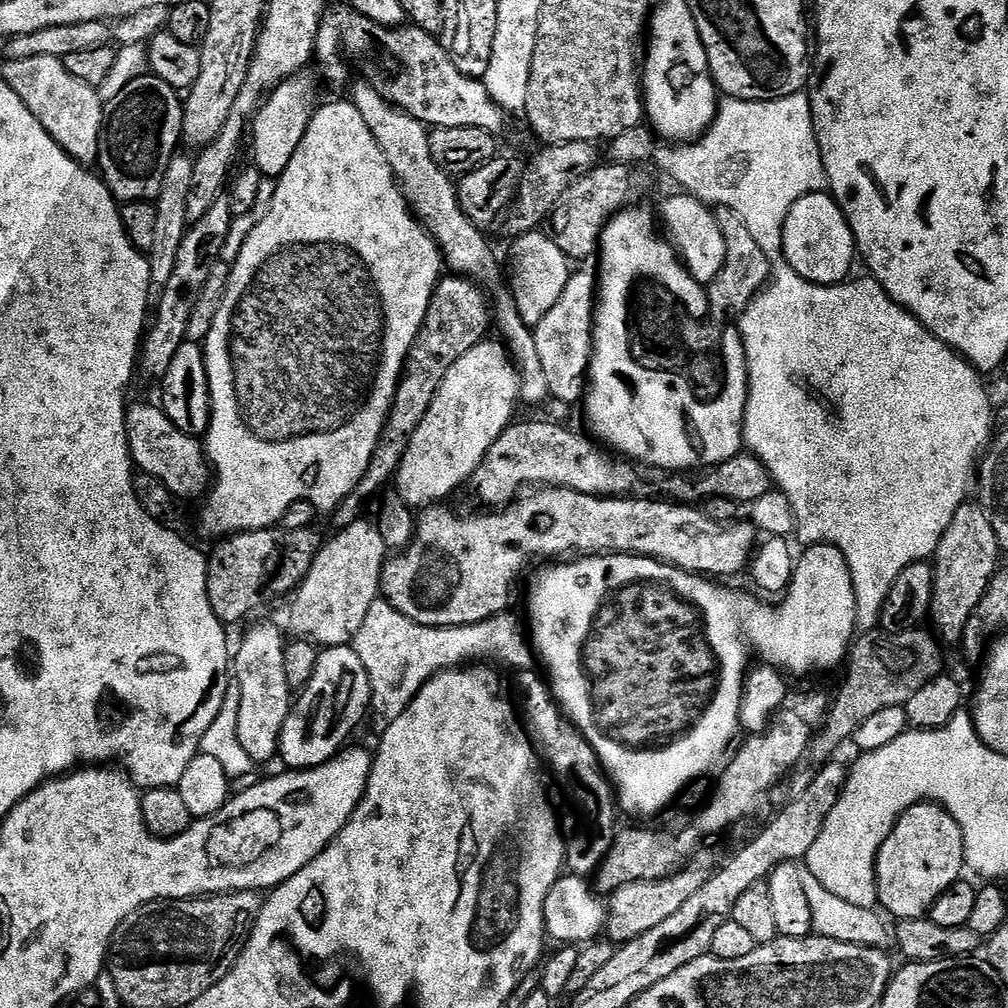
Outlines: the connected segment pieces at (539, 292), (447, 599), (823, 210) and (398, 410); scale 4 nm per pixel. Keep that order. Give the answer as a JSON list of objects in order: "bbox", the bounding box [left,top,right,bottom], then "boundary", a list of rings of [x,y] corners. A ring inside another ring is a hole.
[{"bbox":[508,231,572,328],"boundary":[[[543,231],[527,232],[512,243],[508,284],[517,303],[518,314],[528,327],[535,328],[558,302],[571,276],[572,266],[568,257],[554,244],[552,237]]]},{"bbox":[380,486,758,626],"boundary":[[[547,486],[533,492],[536,492],[533,496],[525,500],[517,499],[499,510],[484,510],[481,516],[459,516],[444,508],[448,506],[429,506],[423,509],[416,520],[416,530],[407,548],[397,551],[385,563],[384,573],[380,576],[383,599],[406,614],[406,618],[422,626],[466,626],[509,611],[513,607],[512,595],[516,592],[520,575],[535,560],[552,562],[573,554],[652,556],[655,560],[673,564],[675,568],[687,572],[720,578],[718,576],[736,576],[743,568],[745,571],[751,565],[758,548],[758,533],[750,522],[716,523],[705,511],[688,502],[673,502],[668,498],[601,498],[582,494],[578,490]]]},{"bbox":[783,192,856,285],"boundary":[[[815,192],[804,195],[791,207],[783,226],[784,257],[800,276],[818,285],[834,285],[843,283],[850,275],[852,260],[856,258],[856,242],[849,228],[844,212],[837,206],[836,200],[826,192]]]},{"bbox":[334,274,493,529],"boundary":[[[448,274],[437,284],[426,310],[426,318],[408,351],[400,385],[396,387],[392,409],[388,411],[384,433],[380,435],[380,444],[370,458],[370,466],[366,474],[362,474],[358,486],[354,486],[352,493],[334,509],[337,529],[361,519],[360,504],[366,503],[371,496],[378,495],[387,484],[389,487],[395,481],[396,472],[410,446],[410,438],[414,438],[414,430],[422,426],[422,418],[426,418],[426,410],[430,410],[430,402],[434,402],[434,394],[438,394],[438,386],[442,386],[450,366],[454,366],[466,350],[481,344],[489,335],[488,327],[491,329],[493,324],[489,293],[477,281],[459,274]]]}]

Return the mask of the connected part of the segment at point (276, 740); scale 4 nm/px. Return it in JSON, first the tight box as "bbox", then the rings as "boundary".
{"bbox":[230,624,290,766],"boundary":[[[256,624],[244,637],[240,640],[240,645],[235,645],[234,655],[230,660],[230,672],[234,677],[234,686],[240,692],[240,701],[238,702],[238,742],[242,742],[242,750],[246,750],[246,754],[250,754],[253,765],[260,766],[264,764],[268,759],[275,757],[277,755],[280,746],[280,731],[282,730],[282,722],[286,718],[290,707],[290,689],[288,687],[288,679],[286,678],[286,668],[284,666],[284,646],[286,643],[286,636],[283,636],[278,629],[272,624]]]}

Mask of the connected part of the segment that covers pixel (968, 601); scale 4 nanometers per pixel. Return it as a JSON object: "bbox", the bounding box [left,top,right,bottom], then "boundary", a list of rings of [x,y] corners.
{"bbox":[930,502,1002,645],"boundary":[[[965,502],[954,514],[950,526],[942,534],[934,553],[934,594],[930,624],[945,645],[959,645],[972,611],[987,593],[992,577],[998,571],[1002,549],[990,526],[990,518],[976,502]]]}

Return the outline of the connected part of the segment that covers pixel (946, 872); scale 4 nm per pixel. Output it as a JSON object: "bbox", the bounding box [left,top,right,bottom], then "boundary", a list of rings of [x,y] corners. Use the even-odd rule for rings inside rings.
{"bbox":[876,802,965,922],"boundary":[[[935,802],[910,806],[896,820],[876,855],[879,907],[889,917],[897,916],[895,919],[900,922],[927,917],[934,902],[938,902],[938,894],[961,879],[965,868],[964,839],[958,822]]]}

